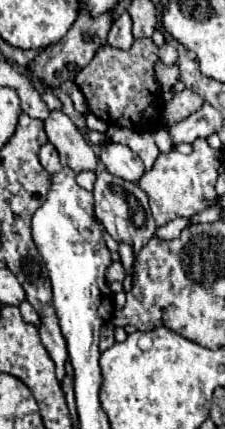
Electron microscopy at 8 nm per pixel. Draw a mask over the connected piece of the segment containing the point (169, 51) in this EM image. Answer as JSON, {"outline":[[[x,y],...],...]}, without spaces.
{"outline":[[[165,42],[161,48],[159,48],[159,58],[163,64],[175,64],[177,60],[177,48],[169,42]]]}

